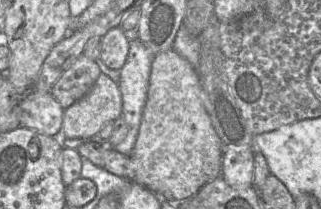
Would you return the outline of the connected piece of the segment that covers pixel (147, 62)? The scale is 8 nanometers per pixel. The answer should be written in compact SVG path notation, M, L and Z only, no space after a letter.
M129 34L129 52L120 69L118 87L122 97L122 114L129 127L126 138L112 148L120 154L130 156L137 138L145 106L153 54L133 34Z

